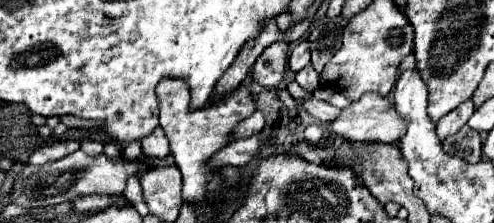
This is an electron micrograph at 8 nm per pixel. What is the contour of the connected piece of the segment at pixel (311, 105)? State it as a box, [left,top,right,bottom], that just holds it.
[301,98,341,124]

